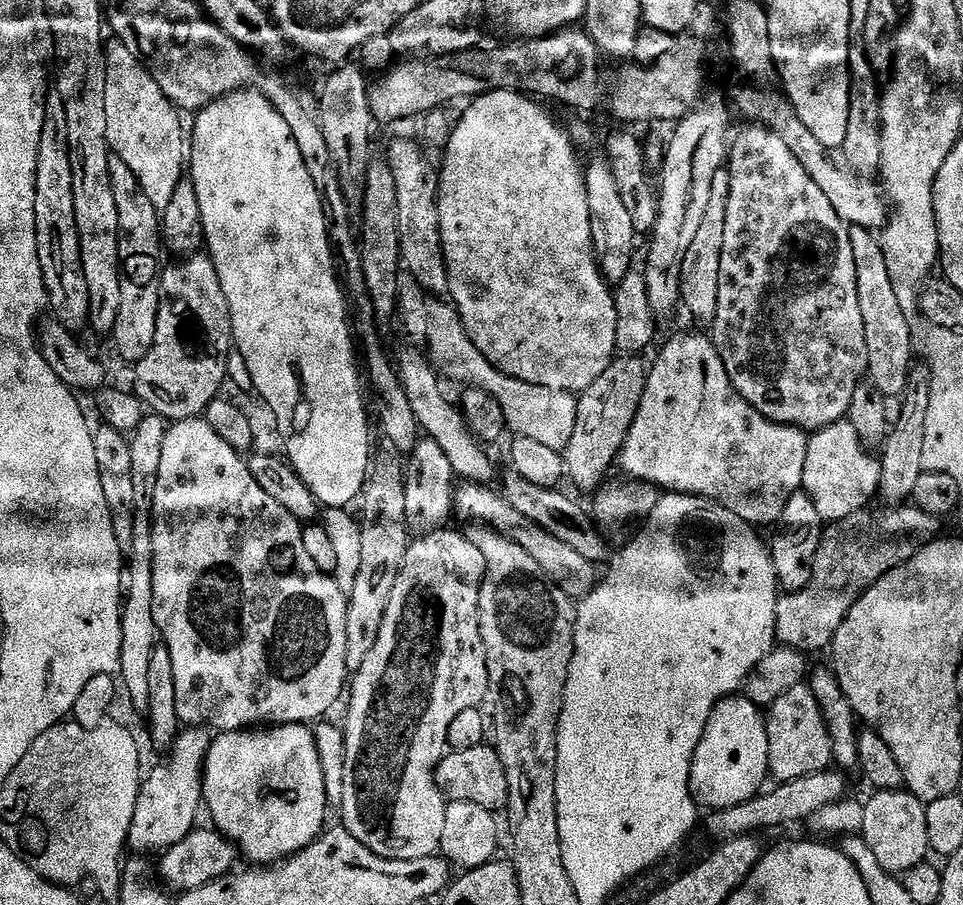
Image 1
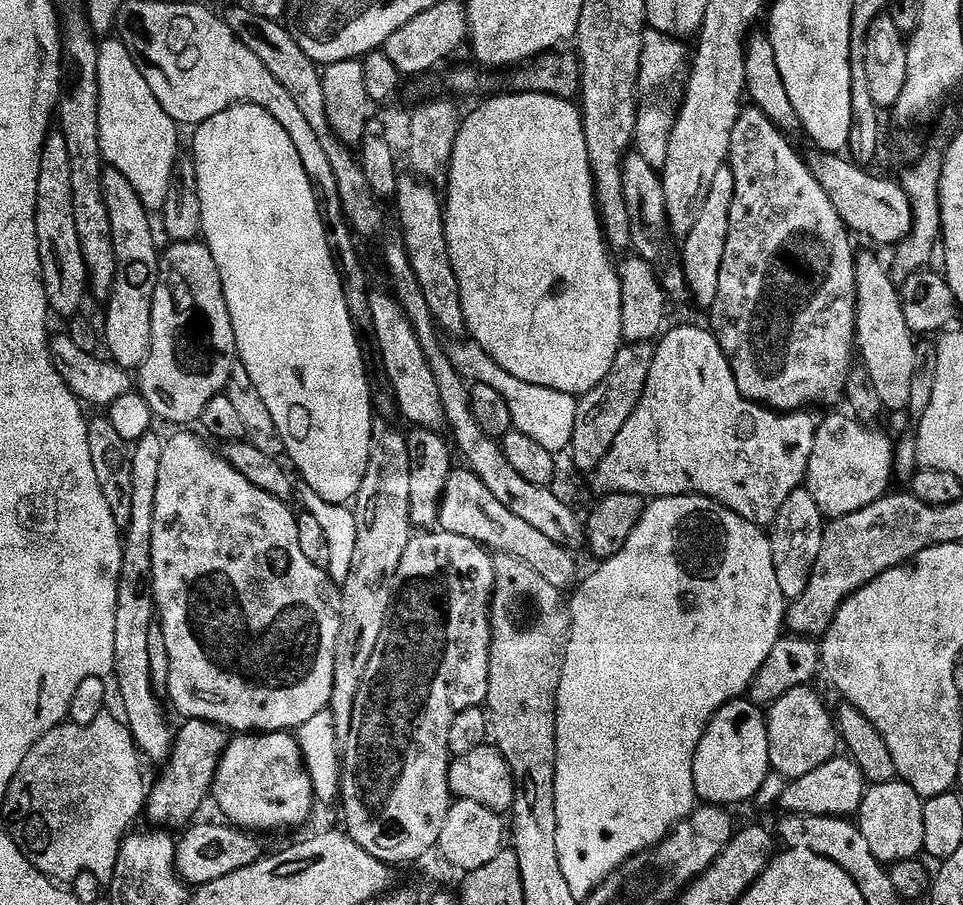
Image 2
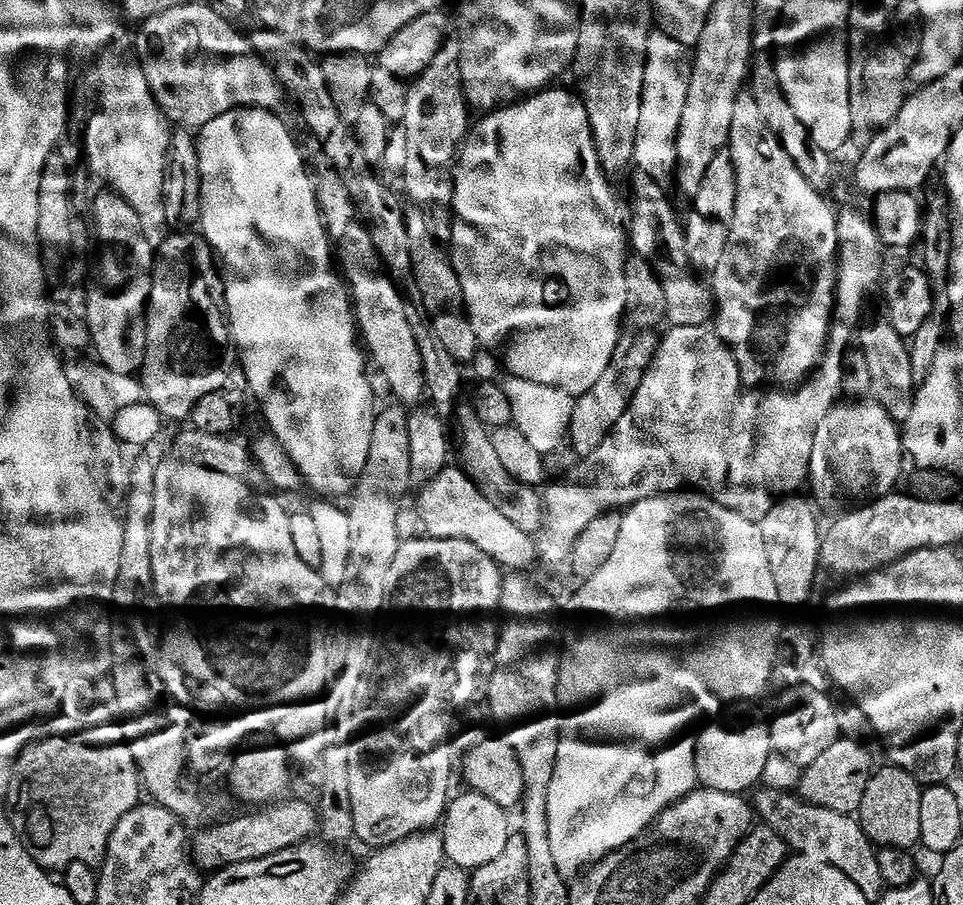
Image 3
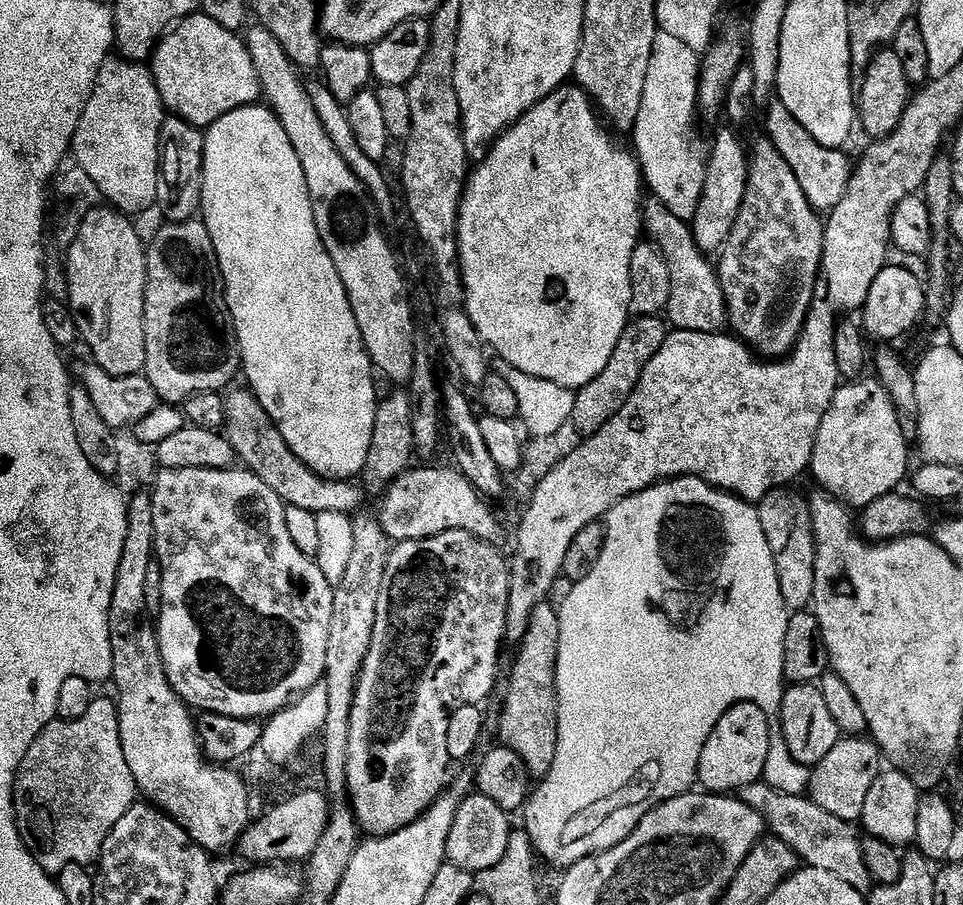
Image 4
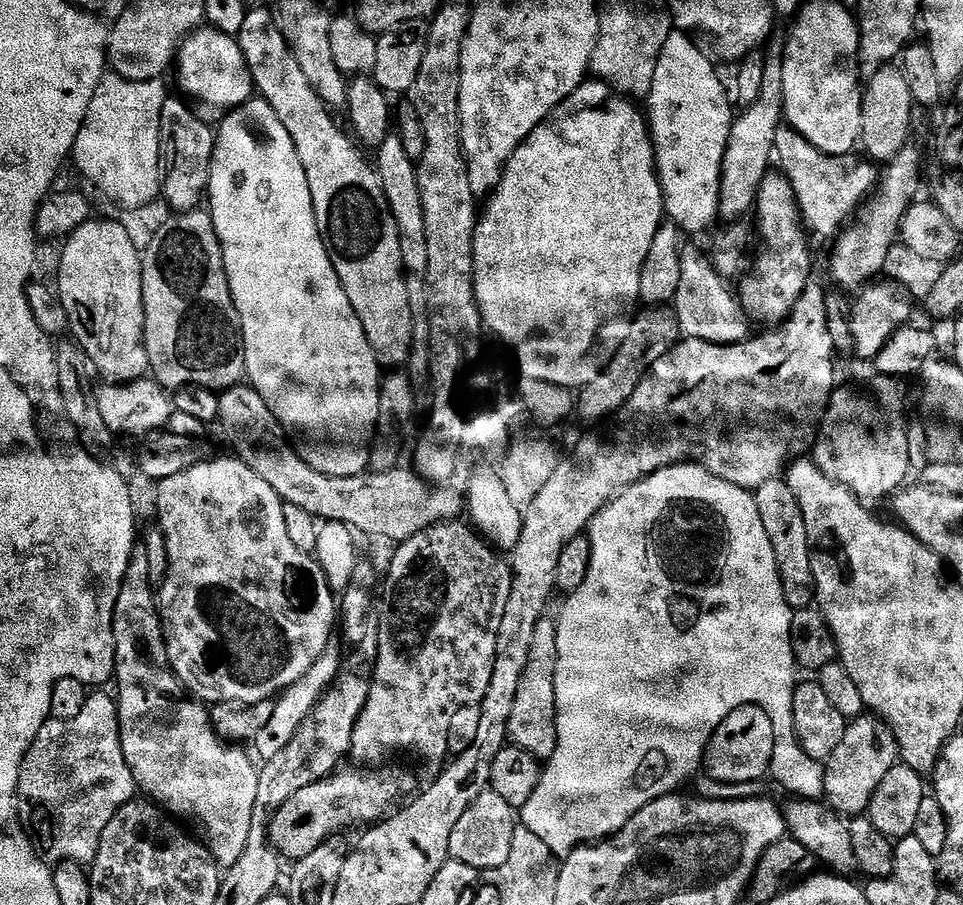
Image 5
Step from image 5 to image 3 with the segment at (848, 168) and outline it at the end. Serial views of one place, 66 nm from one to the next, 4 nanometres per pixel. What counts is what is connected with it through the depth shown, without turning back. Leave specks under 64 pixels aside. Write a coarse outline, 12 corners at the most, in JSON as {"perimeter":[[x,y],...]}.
{"perimeter":[[753,63],[750,90],[766,126],[810,186],[827,193],[833,153],[818,147],[778,82]]}

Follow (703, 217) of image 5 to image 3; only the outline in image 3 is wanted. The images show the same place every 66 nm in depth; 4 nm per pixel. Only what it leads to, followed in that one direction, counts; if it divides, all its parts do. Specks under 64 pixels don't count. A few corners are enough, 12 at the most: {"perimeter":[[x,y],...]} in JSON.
{"perimeter":[[654,30],[634,164],[667,185],[693,53]]}

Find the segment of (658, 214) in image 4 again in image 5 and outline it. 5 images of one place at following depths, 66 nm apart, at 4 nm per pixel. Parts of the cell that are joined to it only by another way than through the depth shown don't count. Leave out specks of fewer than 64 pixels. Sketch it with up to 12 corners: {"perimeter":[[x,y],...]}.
{"perimeter":[[681,247],[671,301],[687,339],[740,344],[750,321],[729,281]]}

